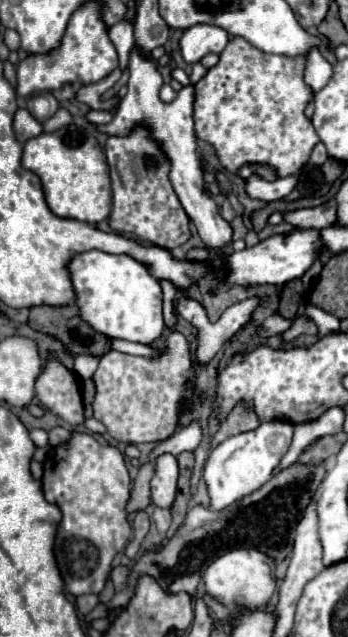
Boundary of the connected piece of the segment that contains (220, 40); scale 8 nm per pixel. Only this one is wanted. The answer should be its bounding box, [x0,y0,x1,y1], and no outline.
[179,24,229,64]

